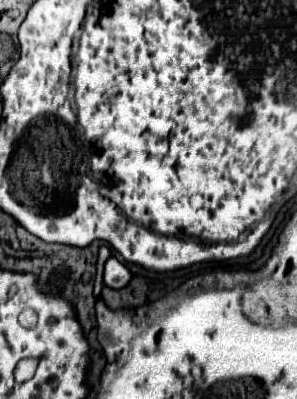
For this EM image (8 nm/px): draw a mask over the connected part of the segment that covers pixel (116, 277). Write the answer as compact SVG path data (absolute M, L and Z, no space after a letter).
M110 258L106 262L106 270L104 270L104 284L108 288L120 290L130 282L130 270L116 258Z

